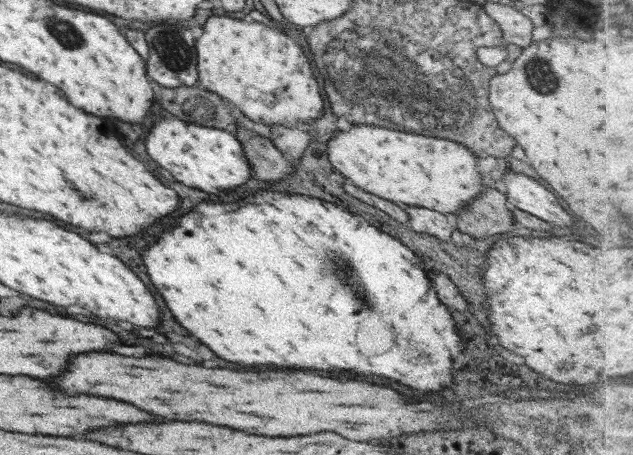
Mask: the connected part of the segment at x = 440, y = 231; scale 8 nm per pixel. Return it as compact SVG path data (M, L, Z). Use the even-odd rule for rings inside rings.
M399 204L406 213L409 214L408 225L412 230L420 233L426 233L443 241L450 241L452 231L455 229L454 224L445 214L422 208L418 206L408 206Z

